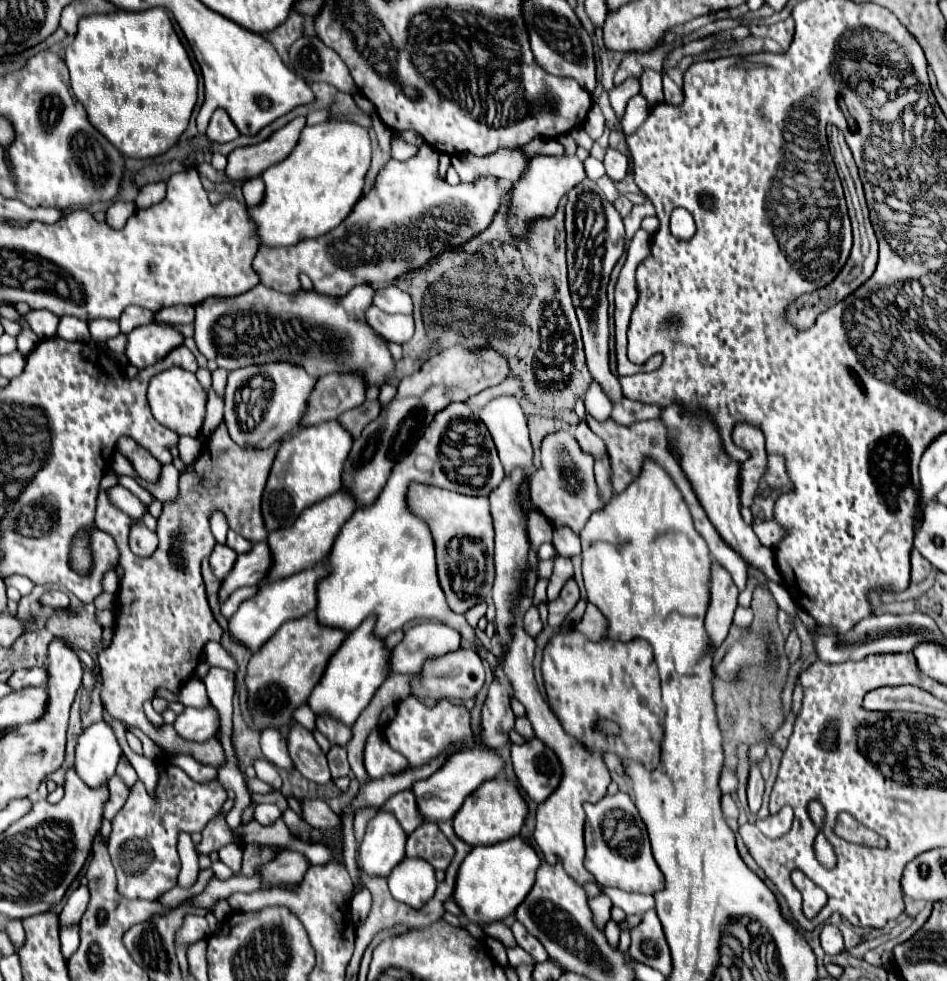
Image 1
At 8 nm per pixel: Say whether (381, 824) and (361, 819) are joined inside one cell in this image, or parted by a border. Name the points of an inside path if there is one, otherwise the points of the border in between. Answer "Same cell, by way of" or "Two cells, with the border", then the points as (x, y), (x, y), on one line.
Two cells, with the border (358, 865), (358, 853), (360, 853), (360, 843), (362, 843), (362, 839), (364, 839), (364, 835), (366, 834), (368, 823), (377, 815), (378, 812)

